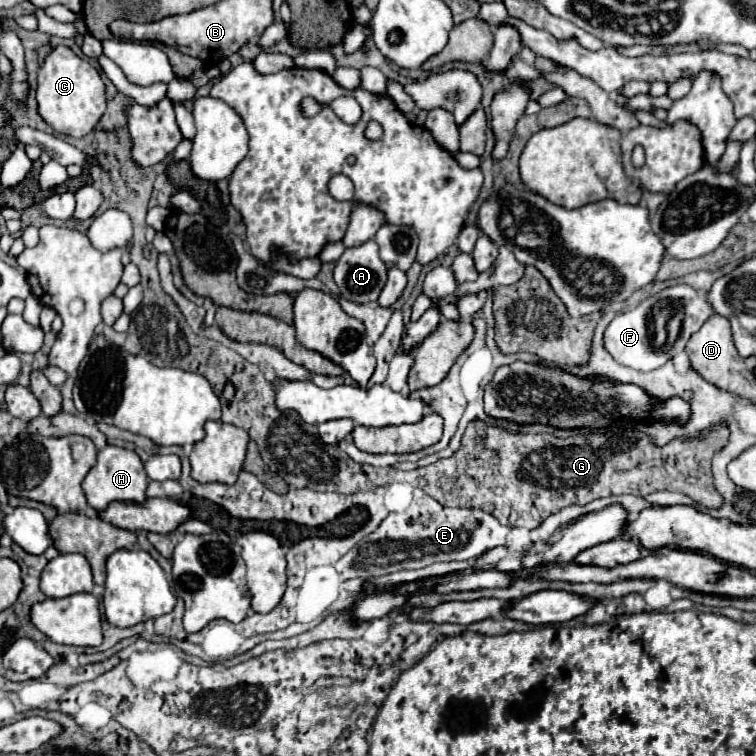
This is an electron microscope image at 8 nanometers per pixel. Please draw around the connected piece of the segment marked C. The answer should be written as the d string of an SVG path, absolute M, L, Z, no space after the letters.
M58 45L46 55L38 71L36 99L40 115L56 131L72 137L84 137L86 133L90 133L98 125L106 109L106 93L100 73L88 61L72 53L72 49L68 49L66 45Z

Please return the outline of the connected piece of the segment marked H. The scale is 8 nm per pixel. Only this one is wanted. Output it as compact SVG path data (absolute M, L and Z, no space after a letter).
M106 445L104 449L98 451L98 461L82 481L82 489L86 493L88 505L96 511L106 509L110 501L136 501L142 503L146 499L146 487L148 487L148 477L144 471L144 465L140 457L124 447L116 445Z

